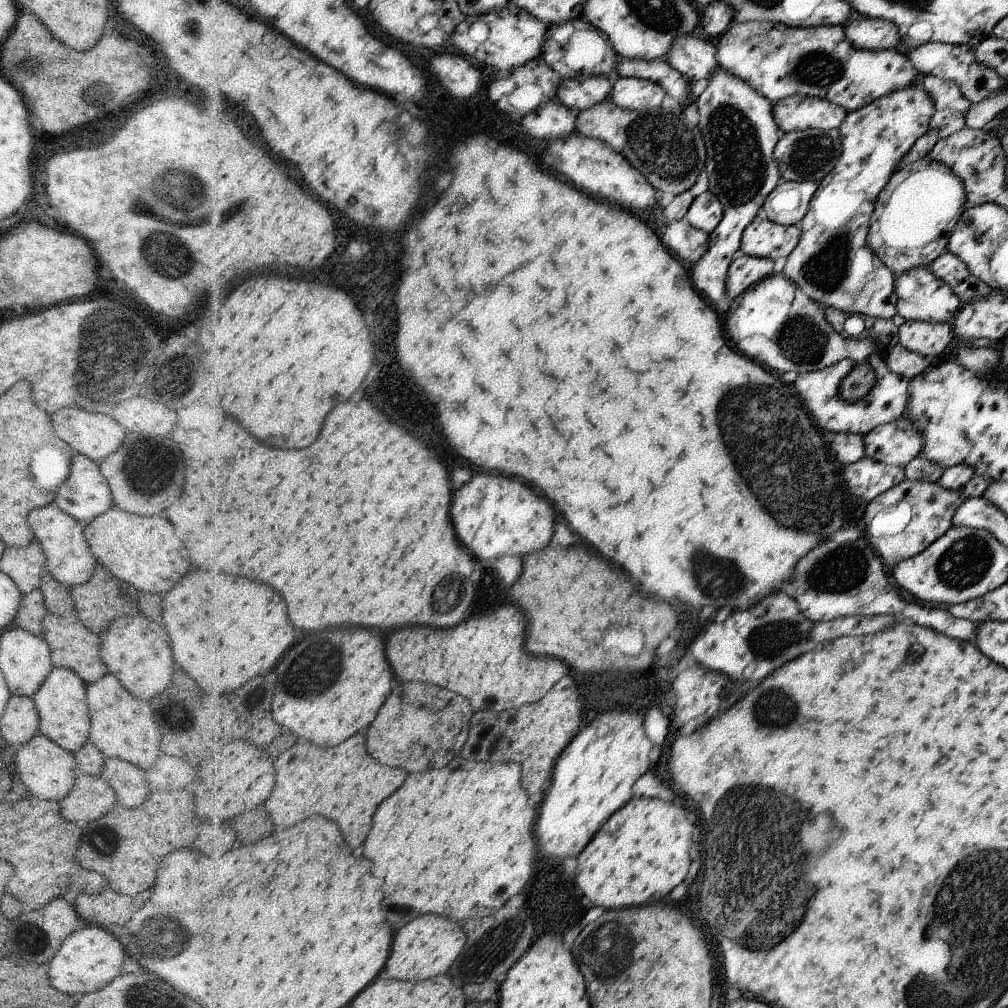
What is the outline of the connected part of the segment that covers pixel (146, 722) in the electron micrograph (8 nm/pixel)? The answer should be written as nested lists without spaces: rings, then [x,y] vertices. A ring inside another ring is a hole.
[[[106,673],[98,682],[87,685],[87,706],[91,729],[89,741],[107,757],[118,757],[147,771],[162,753],[162,733],[154,722],[148,701],[132,696],[113,674]]]

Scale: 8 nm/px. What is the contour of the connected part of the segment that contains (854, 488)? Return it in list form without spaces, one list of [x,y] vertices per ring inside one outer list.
[[[870,458],[858,459],[846,464],[842,470],[850,494],[862,498],[866,503],[898,486],[905,479],[905,469],[896,465],[880,464]]]

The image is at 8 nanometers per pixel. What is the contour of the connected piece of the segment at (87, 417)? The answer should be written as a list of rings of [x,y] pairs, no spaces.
[[[66,407],[51,416],[54,432],[64,442],[67,442],[76,454],[83,454],[97,464],[110,456],[119,446],[122,446],[126,431],[107,414],[86,412],[86,409]]]

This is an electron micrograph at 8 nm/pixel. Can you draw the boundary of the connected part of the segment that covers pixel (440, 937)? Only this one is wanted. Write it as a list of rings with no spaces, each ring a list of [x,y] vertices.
[[[438,913],[415,918],[414,922],[396,933],[384,975],[398,980],[422,982],[450,972],[466,944],[466,934],[460,925],[458,921]]]

